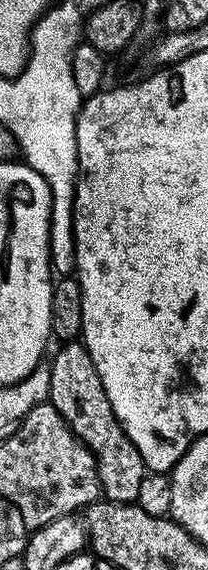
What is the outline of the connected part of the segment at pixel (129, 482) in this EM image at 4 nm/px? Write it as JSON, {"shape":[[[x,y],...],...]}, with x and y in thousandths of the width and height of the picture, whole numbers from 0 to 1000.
{"shape":[[[365,598],[269,611],[274,623],[255,635],[231,637],[236,711],[274,718],[351,763],[442,793],[500,879],[654,882],[707,837],[697,809],[688,800],[668,800],[668,786],[649,786],[611,758],[591,758],[534,716],[534,702],[514,702],[514,688],[495,688],[495,667],[476,667],[476,653],[457,653],[457,639],[438,639],[438,625],[409,605]]]}

